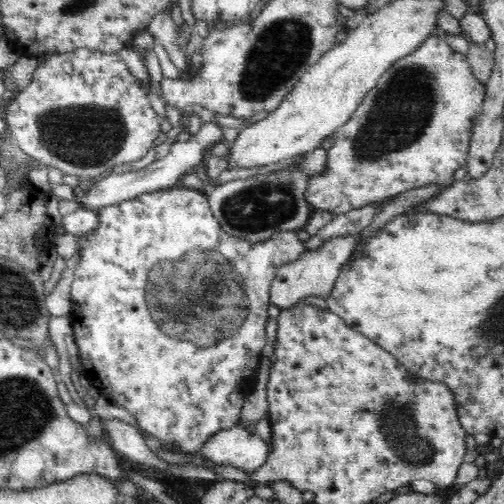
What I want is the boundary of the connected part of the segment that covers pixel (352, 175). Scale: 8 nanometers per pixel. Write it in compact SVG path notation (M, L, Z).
M432 34L415 52L390 67L376 87L366 93L348 122L333 132L334 145L326 150L323 169L310 178L304 193L312 208L343 215L362 207L379 206L401 192L448 186L455 180L454 172L466 164L472 126L482 110L486 90L474 77L466 59L467 56L450 48L444 38Z

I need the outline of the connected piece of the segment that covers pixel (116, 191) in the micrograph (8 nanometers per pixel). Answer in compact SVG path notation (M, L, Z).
M214 121L204 122L195 136L190 137L184 142L176 141L172 143L167 156L156 159L138 171L127 171L121 174L109 173L106 178L100 180L92 188L89 189L83 186L80 190L76 190L76 201L84 209L98 210L105 206L120 204L122 201L130 200L144 193L185 186L188 182L184 175L190 174L194 172L194 169L204 165L206 163L205 159L207 158L206 152L208 152L208 148L221 145L223 139L224 132Z

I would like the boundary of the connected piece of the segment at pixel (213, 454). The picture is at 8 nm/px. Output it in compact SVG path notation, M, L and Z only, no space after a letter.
M239 420L232 428L212 434L204 442L204 446L192 455L198 455L218 465L232 465L252 472L264 464L269 452L268 446L266 441L256 436L256 433L250 433Z

